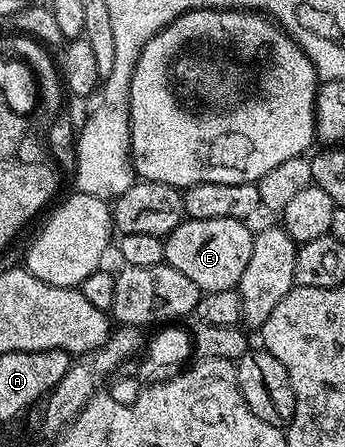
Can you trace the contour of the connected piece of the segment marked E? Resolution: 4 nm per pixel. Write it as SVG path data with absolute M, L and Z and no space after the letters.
M191 219L181 220L180 224L174 227L174 231L164 238L164 260L170 267L174 267L174 271L182 271L182 275L186 275L186 279L190 279L190 283L194 283L205 293L210 291L226 291L239 286L242 279L242 271L246 271L246 263L250 263L250 251L252 250L252 239L254 236L253 230L248 230L249 226L238 219Z

